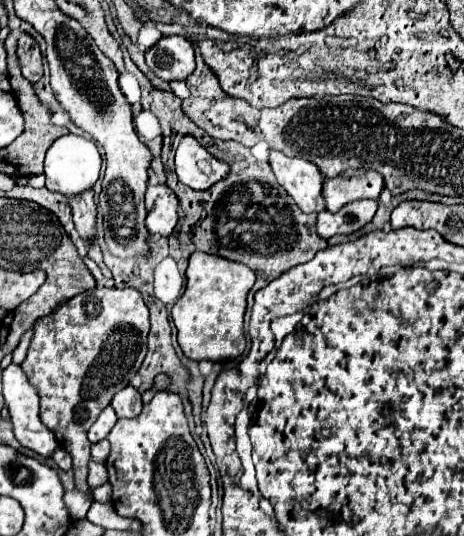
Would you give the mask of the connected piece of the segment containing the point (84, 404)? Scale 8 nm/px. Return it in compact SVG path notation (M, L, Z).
M106 288L82 292L62 302L52 314L34 324L34 336L22 370L40 396L40 420L54 432L60 448L70 452L76 490L92 496L86 482L90 464L88 430L114 394L128 386L130 374L142 366L148 352L150 312L134 288Z

